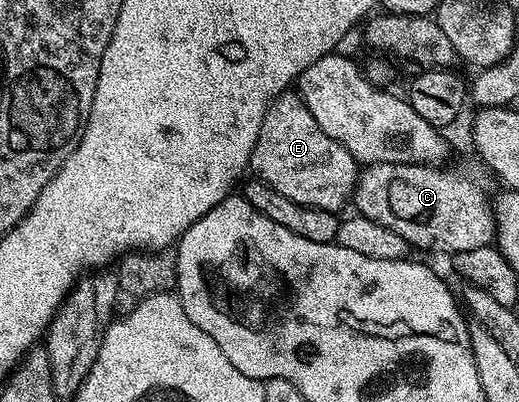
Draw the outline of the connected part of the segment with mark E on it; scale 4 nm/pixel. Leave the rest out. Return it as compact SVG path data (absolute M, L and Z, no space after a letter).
M296 92L280 94L267 108L265 119L259 128L259 140L255 140L255 148L251 152L249 165L252 173L257 173L254 175L260 181L275 188L275 192L283 192L287 200L295 200L295 204L318 206L334 212L340 211L340 206L352 199L359 173L357 159L351 156L351 152L347 152L347 148L343 148L343 144L339 144L339 140L327 136L327 132L319 128L315 116L311 116L307 104L303 104L301 95Z

